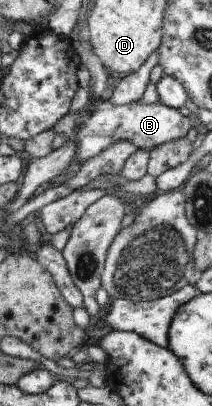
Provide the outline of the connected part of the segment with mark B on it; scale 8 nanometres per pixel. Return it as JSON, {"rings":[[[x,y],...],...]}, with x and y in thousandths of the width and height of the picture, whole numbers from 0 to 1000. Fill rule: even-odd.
{"rings":[[[524,244],[429,246],[420,254],[358,276],[325,276],[255,313],[264,328],[307,333],[321,342],[354,342],[358,367],[349,377],[349,401],[382,414],[425,392],[458,387],[538,352],[566,347],[618,350],[665,369],[703,374],[769,355],[863,342],[892,323],[915,288],[873,286],[854,273],[778,259],[759,249],[717,256],[632,249],[608,259],[542,259]],[[392,278],[415,278],[415,288],[382,300]]]}

